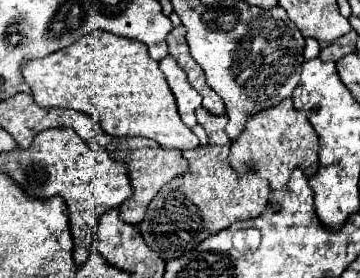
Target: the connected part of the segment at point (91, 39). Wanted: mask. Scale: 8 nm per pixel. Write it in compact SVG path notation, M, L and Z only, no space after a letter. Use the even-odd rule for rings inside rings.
M94 30L74 42L68 48L62 48L54 54L48 54L46 58L28 60L22 66L22 76L32 88L32 96L38 106L42 108L72 108L86 112L96 118L110 136L144 136L154 142L158 142L162 148L178 148L188 150L198 146L196 134L184 126L184 122L178 118L178 108L174 102L174 94L158 68L158 62L150 58L148 48L142 42L128 40L122 36L116 36L106 30Z

